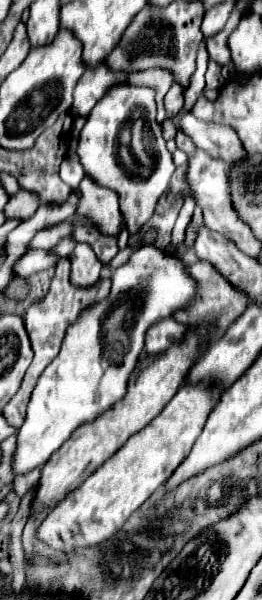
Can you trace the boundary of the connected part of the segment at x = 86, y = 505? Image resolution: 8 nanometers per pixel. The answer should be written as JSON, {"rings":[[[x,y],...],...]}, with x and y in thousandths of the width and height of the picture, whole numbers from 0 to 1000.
{"rings":[[[733,642],[733,645],[687,645],[679,655],[649,665],[649,672],[618,682],[603,695],[588,695],[542,718],[511,722],[473,745],[458,745],[397,775],[382,775],[290,818],[275,818],[244,835],[229,835],[183,858],[176,865],[145,875],[137,882],[137,898],[160,902],[176,912],[206,918],[290,918],[290,915],[328,915],[328,912],[366,912],[374,905],[420,898],[458,878],[481,872],[481,865],[611,812],[626,802],[656,792],[656,785],[702,768],[718,752],[733,748],[740,735],[756,732],[779,702],[794,695],[794,685],[824,675],[824,665],[840,662],[847,648],[817,645],[794,648],[779,642]]]}

